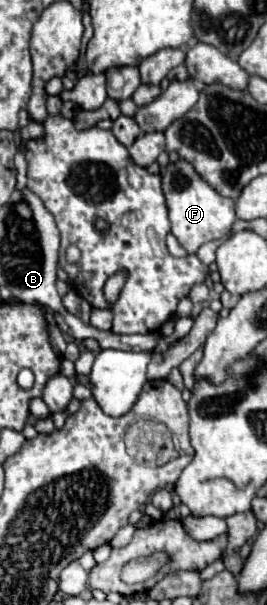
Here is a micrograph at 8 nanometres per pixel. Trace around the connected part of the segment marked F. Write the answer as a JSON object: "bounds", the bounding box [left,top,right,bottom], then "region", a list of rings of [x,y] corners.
{"bounds":[161,158,235,254],"region":[[[179,158],[177,162],[169,162],[165,170],[161,170],[161,186],[167,200],[171,234],[179,240],[179,244],[189,252],[195,254],[201,244],[209,240],[223,238],[231,234],[231,224],[235,222],[235,204],[231,198],[217,194],[199,174],[193,170],[189,162]]]}

